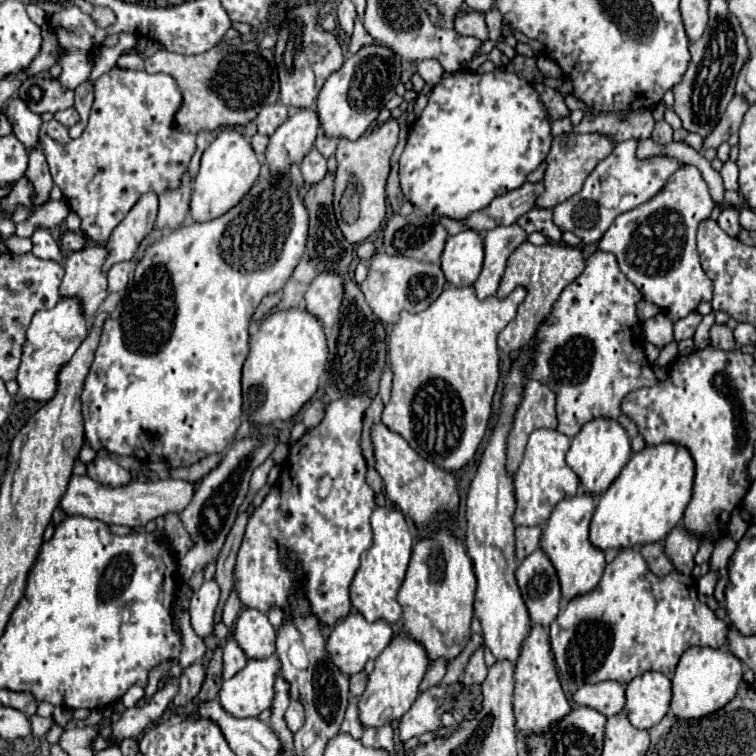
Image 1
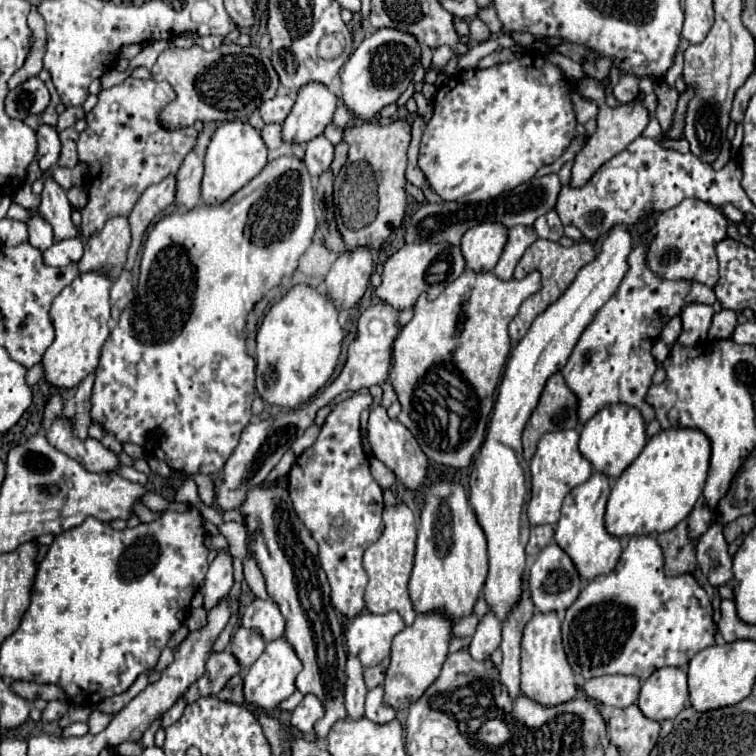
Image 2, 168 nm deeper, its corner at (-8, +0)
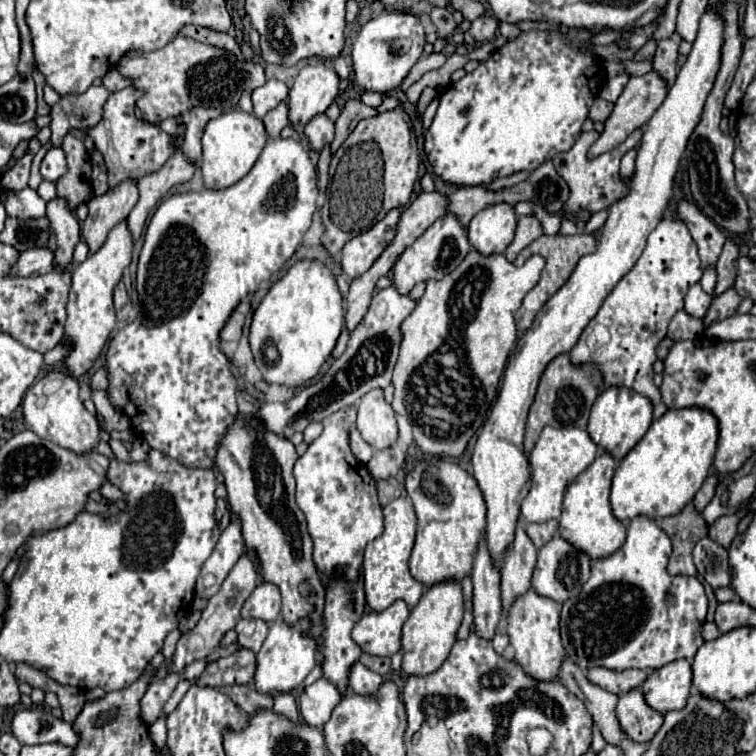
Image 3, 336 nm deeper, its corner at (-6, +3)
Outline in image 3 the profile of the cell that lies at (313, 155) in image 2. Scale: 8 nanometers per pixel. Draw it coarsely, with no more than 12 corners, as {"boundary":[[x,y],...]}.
{"boundary":[[318,114],[304,132],[314,150],[334,140],[334,122]]}

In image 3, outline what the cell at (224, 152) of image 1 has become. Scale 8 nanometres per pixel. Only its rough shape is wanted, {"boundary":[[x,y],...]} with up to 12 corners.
{"boundary":[[232,110],[206,124],[206,188],[250,172],[268,140],[262,120]]}

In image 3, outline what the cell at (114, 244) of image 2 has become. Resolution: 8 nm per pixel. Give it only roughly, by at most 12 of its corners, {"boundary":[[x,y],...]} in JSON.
{"boundary":[[132,178],[88,202],[82,236],[90,252],[104,244],[110,228],[136,202]]}

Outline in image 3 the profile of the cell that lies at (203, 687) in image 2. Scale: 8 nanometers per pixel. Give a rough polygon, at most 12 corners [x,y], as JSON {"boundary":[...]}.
{"boundary":[[238,650],[208,664],[198,686],[250,684],[256,654]]}

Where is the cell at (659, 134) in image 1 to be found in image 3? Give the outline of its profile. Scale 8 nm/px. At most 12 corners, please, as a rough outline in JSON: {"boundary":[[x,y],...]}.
{"boundary":[[680,34],[658,42],[654,70],[672,86]]}

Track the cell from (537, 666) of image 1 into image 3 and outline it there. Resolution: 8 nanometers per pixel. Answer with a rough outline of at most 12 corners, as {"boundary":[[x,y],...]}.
{"boundary":[[530,588],[506,614],[516,662],[554,680],[562,604]]}

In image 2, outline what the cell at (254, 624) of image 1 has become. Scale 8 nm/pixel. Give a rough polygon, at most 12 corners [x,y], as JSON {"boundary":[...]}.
{"boundary":[[256,599],[242,625],[264,641],[284,635],[284,617],[272,599]]}

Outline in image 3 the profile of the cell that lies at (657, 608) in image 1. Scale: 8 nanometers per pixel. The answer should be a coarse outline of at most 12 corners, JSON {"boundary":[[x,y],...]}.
{"boundary":[[648,516],[560,614],[566,656],[656,670],[694,658],[708,600],[666,570]]}

